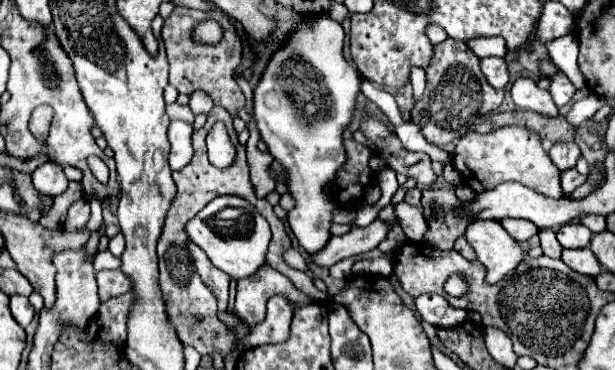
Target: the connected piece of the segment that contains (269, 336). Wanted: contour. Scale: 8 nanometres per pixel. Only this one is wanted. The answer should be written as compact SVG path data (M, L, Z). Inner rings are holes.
M272 296L266 304L266 318L250 328L250 332L238 342L238 350L244 352L246 348L284 342L288 338L292 314L292 304L284 296Z

